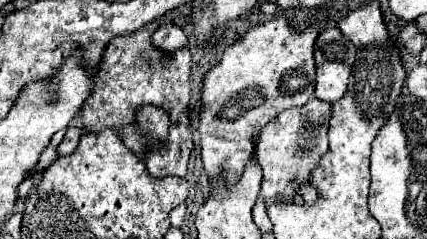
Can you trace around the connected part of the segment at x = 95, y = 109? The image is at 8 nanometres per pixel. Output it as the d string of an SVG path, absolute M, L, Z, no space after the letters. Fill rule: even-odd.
M166 18L154 20L154 24L146 24L144 28L132 32L132 36L118 36L112 40L102 56L102 62L96 72L94 88L88 100L82 106L82 122L88 132L98 132L104 128L114 128L120 132L124 142L146 160L148 172L156 178L164 176L186 176L190 152L192 152L192 130L188 118L188 102L190 102L190 50L182 48L172 54L166 54L150 44L150 36ZM156 104L170 114L170 138L166 148L154 148L152 152L144 152L144 138L136 132L134 118L136 106Z

